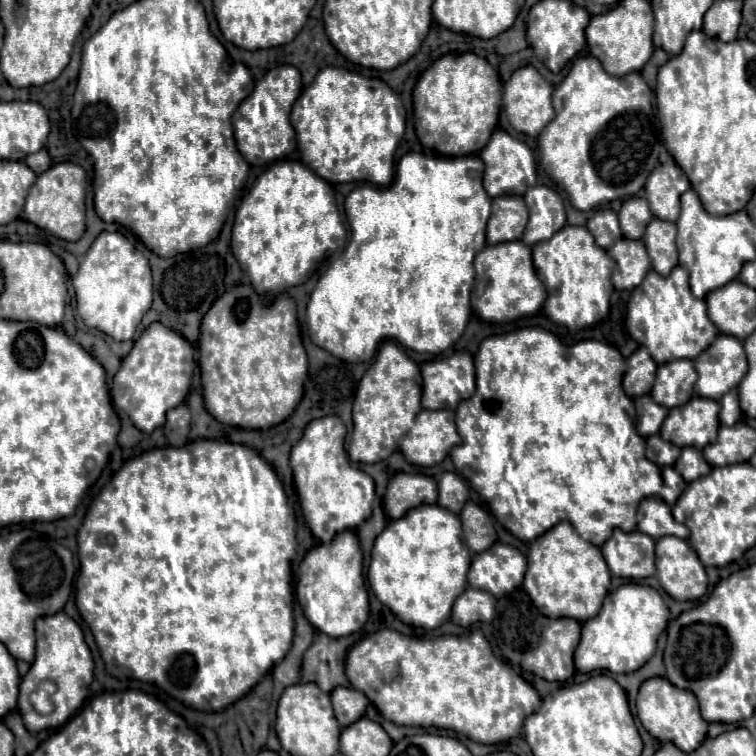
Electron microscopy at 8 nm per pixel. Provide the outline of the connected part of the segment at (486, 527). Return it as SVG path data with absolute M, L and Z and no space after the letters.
M466 502L460 514L460 520L464 528L464 540L472 554L484 552L496 542L496 530L494 530L492 516L478 504Z

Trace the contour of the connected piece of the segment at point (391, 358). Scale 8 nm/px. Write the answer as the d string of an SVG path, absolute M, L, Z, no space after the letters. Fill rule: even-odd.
M384 342L374 364L362 376L354 398L354 432L348 444L352 462L380 462L396 452L400 438L410 430L420 406L422 382L418 364L406 356L394 342Z

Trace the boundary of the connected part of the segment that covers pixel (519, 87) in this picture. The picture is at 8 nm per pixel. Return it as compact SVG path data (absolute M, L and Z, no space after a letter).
M532 66L518 68L510 76L510 80L504 84L504 110L506 110L508 120L516 132L536 138L542 132L542 128L554 118L552 86L538 74L536 68L532 68Z

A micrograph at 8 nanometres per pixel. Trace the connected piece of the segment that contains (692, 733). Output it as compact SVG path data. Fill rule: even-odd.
M650 678L642 684L636 698L636 710L642 726L648 730L650 736L658 738L660 742L672 742L684 752L694 752L706 738L708 724L700 716L696 696L688 690L678 690L676 686L670 686L666 678Z

